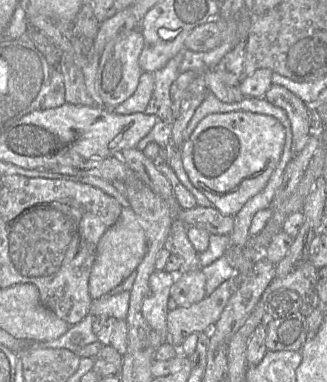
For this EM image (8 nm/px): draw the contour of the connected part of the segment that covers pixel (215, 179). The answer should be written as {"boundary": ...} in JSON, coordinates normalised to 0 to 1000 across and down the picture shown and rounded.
{"boundary":[[[758,291],[639,298],[606,322],[581,361],[554,382],[560,437],[584,479],[645,526],[670,555],[716,568],[761,521],[817,484],[859,414],[872,359],[865,327],[826,301]]]}

